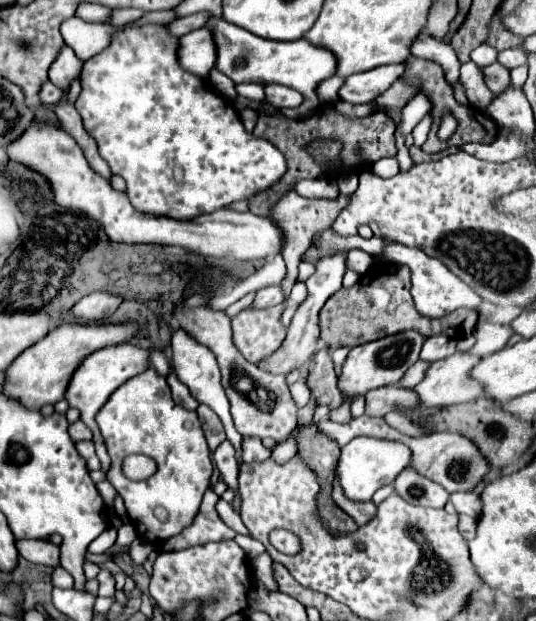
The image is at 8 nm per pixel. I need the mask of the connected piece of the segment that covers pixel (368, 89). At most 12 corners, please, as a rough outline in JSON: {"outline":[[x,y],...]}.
{"outline":[[403,64],[353,74],[339,88],[349,104],[371,102],[399,80]]}

